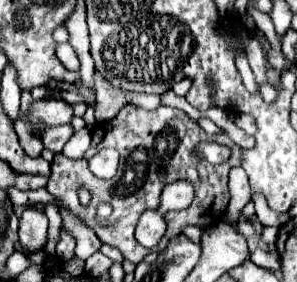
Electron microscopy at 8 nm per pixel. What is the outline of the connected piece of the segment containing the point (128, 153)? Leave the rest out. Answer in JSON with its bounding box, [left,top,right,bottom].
[47,105,241,265]

